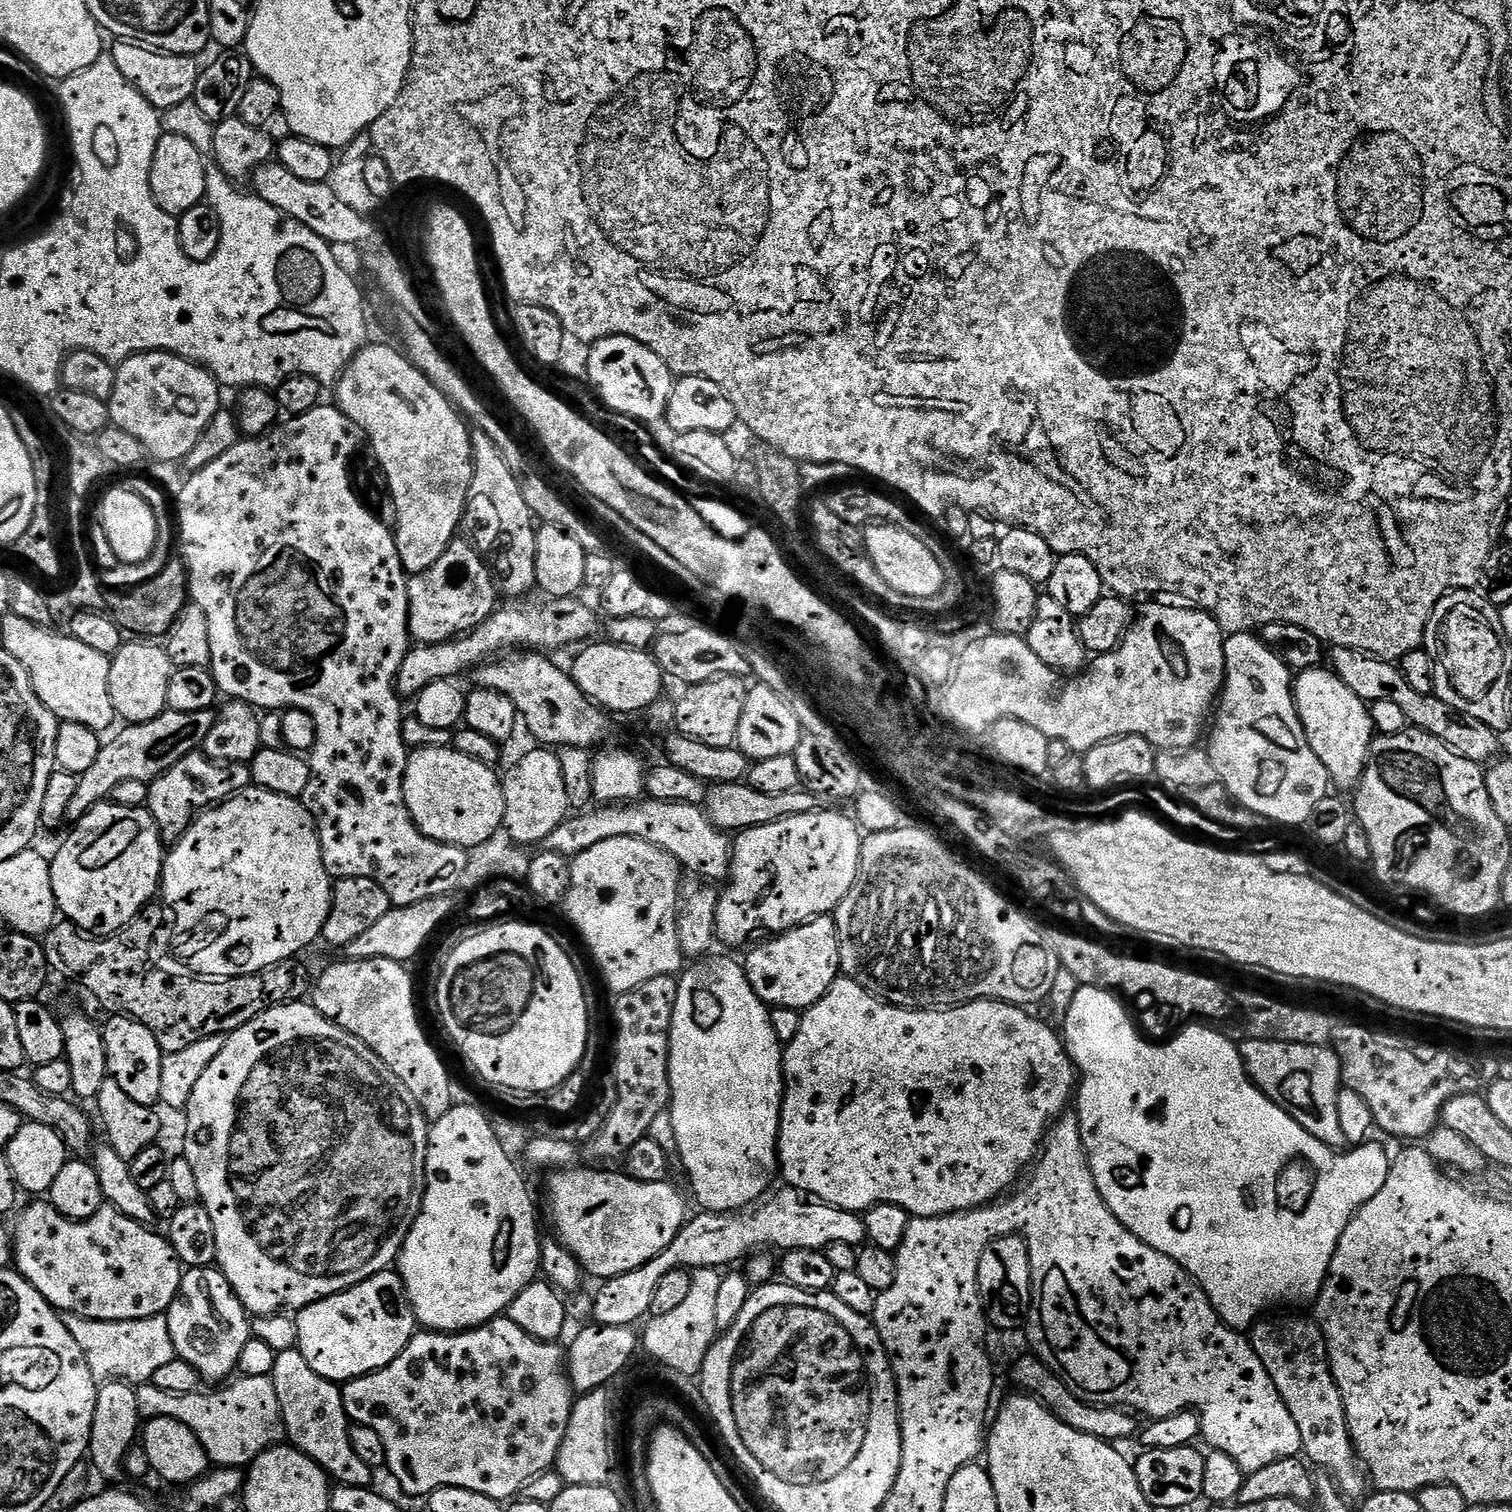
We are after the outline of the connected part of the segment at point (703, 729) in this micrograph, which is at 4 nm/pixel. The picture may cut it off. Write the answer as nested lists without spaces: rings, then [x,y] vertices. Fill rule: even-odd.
[[[723,676],[705,684],[685,687],[680,701],[674,704],[674,728],[677,733],[691,740],[715,748],[731,748],[738,734],[738,722],[742,722],[742,706],[748,697],[748,688],[739,676]]]

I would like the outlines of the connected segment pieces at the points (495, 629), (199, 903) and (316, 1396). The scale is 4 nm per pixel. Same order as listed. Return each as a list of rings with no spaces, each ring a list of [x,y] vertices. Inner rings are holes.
[[[548,598],[543,602],[545,604],[520,604],[517,608],[501,607],[473,632],[466,632],[441,644],[409,647],[402,670],[396,675],[396,691],[401,697],[415,698],[419,692],[426,690],[426,686],[430,686],[430,682],[456,680],[463,672],[471,673],[501,654],[513,650],[568,648],[571,644],[580,646],[595,637],[592,635],[596,632],[596,616],[580,598]]]
[[[255,786],[243,788],[223,804],[201,812],[192,821],[192,825],[186,830],[184,837],[171,845],[170,851],[167,853],[162,873],[162,896],[164,892],[164,900],[168,903],[169,910],[176,915],[176,956],[188,967],[185,969],[189,973],[200,978],[252,976],[270,966],[281,964],[283,960],[299,957],[301,955],[299,952],[303,948],[308,948],[315,940],[321,939],[324,923],[332,909],[333,883],[333,877],[329,876],[326,866],[322,862],[316,819],[312,817],[307,806],[295,796],[274,794],[270,790]]]
[[[297,1348],[279,1352],[273,1359],[270,1375],[278,1395],[281,1425],[290,1438],[289,1443],[318,1462],[320,1469],[336,1484],[369,1487],[373,1483],[374,1470],[354,1454],[352,1429],[341,1385],[314,1374],[310,1362],[306,1362]]]

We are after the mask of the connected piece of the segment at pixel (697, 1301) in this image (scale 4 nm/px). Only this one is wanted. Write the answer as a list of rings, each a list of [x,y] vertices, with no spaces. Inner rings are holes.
[[[693,1268],[691,1274],[690,1291],[684,1301],[674,1311],[652,1316],[643,1325],[642,1352],[649,1356],[649,1361],[674,1366],[684,1374],[696,1378],[699,1377],[702,1362],[706,1362],[706,1354],[718,1335],[715,1328],[716,1305],[723,1275],[718,1268]]]

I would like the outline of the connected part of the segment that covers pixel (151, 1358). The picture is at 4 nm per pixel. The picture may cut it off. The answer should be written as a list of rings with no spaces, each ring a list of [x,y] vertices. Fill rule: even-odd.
[[[66,1312],[62,1319],[74,1342],[82,1346],[82,1354],[86,1354],[86,1366],[90,1366],[90,1374],[96,1379],[97,1385],[111,1384],[113,1380],[122,1380],[133,1386],[146,1384],[162,1366],[177,1359],[167,1315],[110,1322],[82,1318],[78,1314]]]

